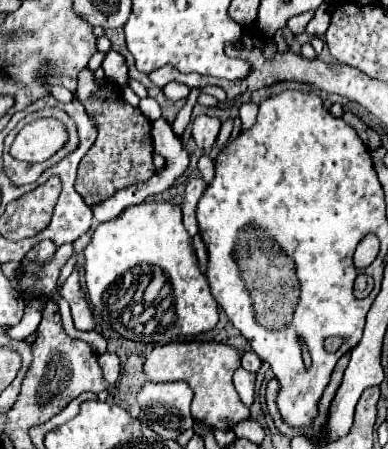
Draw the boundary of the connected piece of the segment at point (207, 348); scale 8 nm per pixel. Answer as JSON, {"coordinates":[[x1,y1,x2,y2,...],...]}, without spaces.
{"coordinates":[[175,341,175,343,167,343,167,345,157,345,143,363,143,373,149,381,153,383,161,383,161,381,185,381,189,383,189,387,193,389,193,400,191,403,191,414,195,421,207,423,209,427,215,429,231,429,233,425,237,425,239,421,249,417,249,407,243,405,243,401,239,399,235,387,233,387,233,373,239,367,239,353,223,343,213,343,213,341]]}

